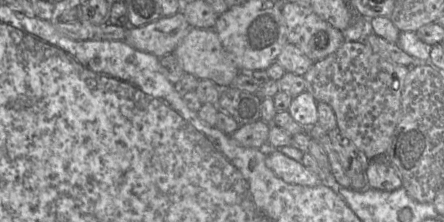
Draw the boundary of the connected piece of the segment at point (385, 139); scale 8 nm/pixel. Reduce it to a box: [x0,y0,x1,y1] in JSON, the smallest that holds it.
[303,40,409,160]

